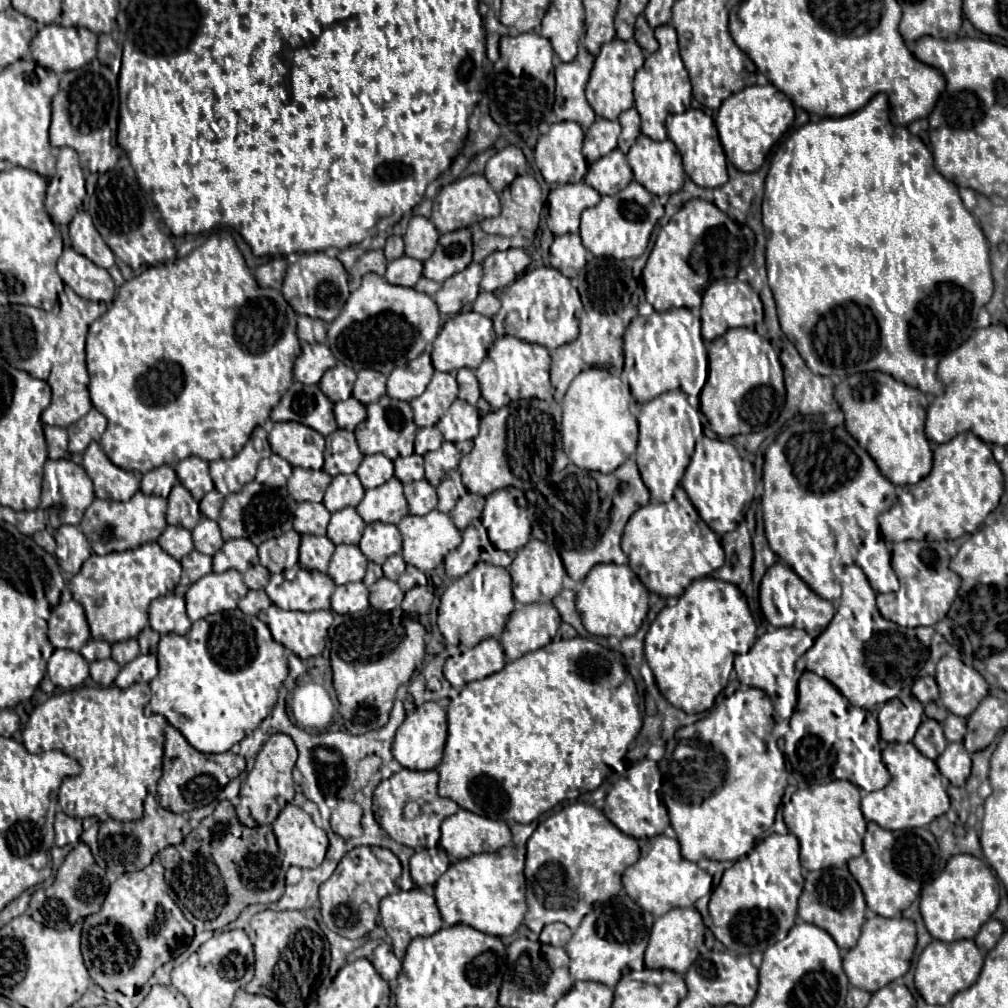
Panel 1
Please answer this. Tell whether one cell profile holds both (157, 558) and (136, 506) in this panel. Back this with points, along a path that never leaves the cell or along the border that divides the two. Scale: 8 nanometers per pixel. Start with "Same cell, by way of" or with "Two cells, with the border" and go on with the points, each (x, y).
Two cells, with the border (93, 553), (103, 556), (106, 554), (110, 554), (110, 552), (125, 552), (126, 550), (131, 550), (140, 547), (142, 546), (142, 544), (158, 541)

